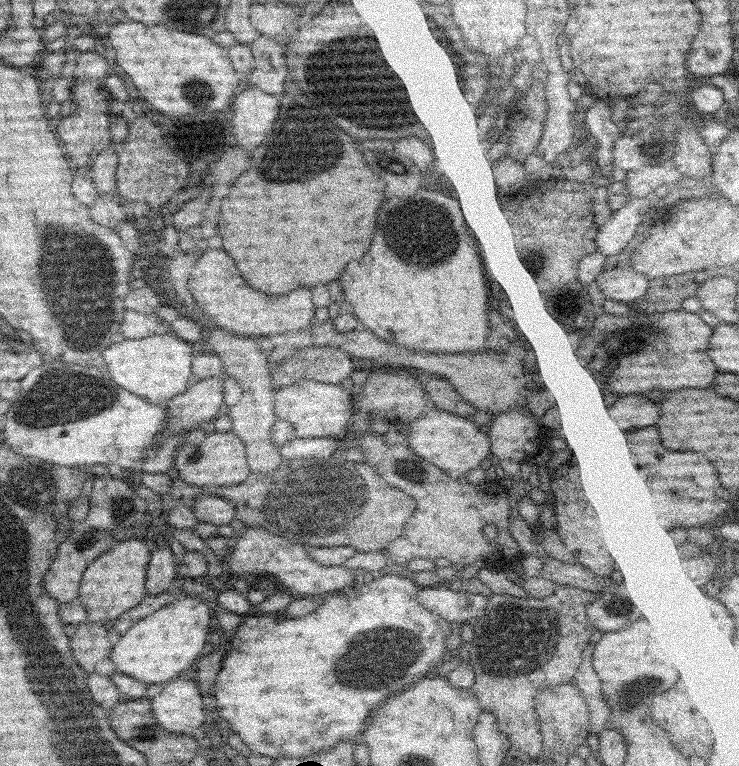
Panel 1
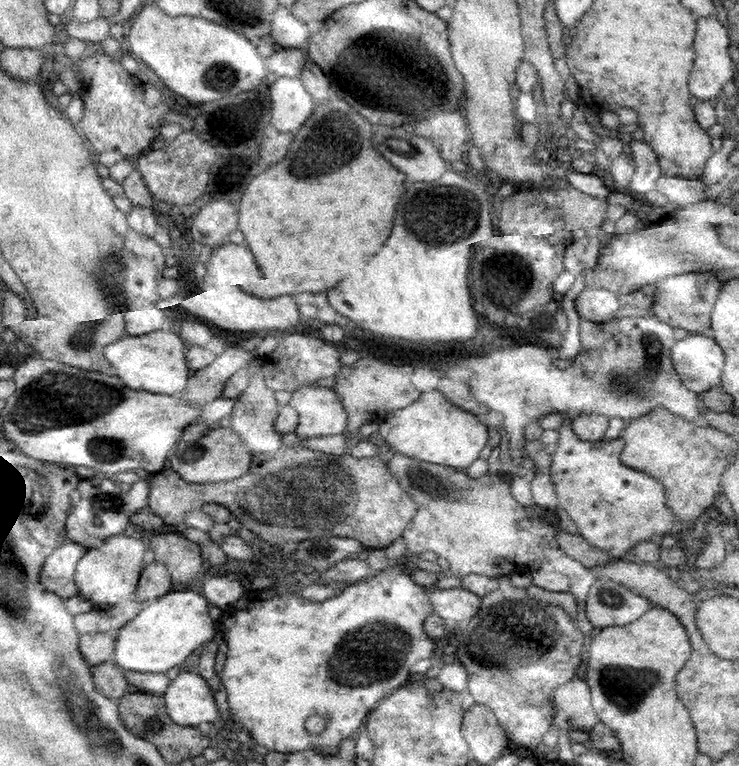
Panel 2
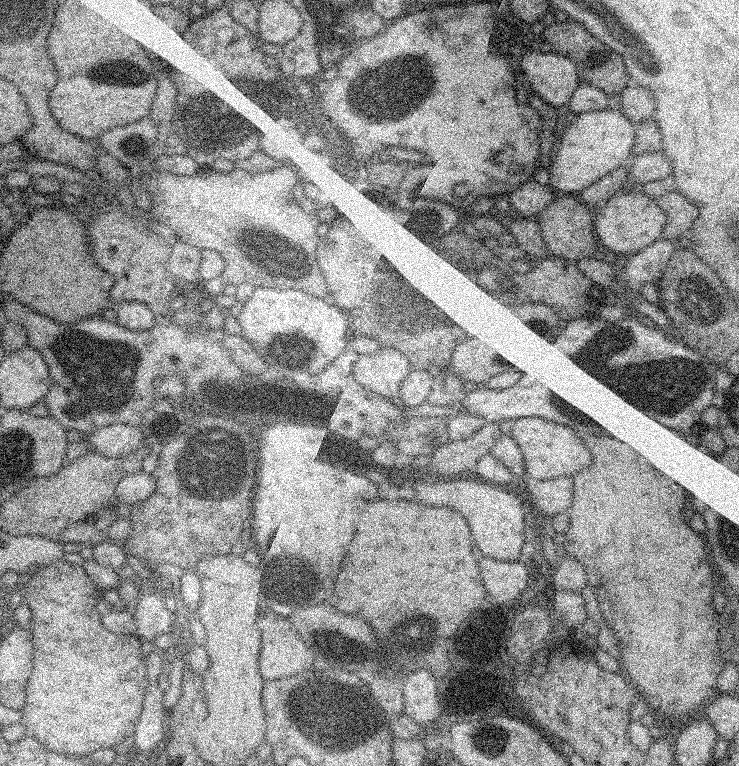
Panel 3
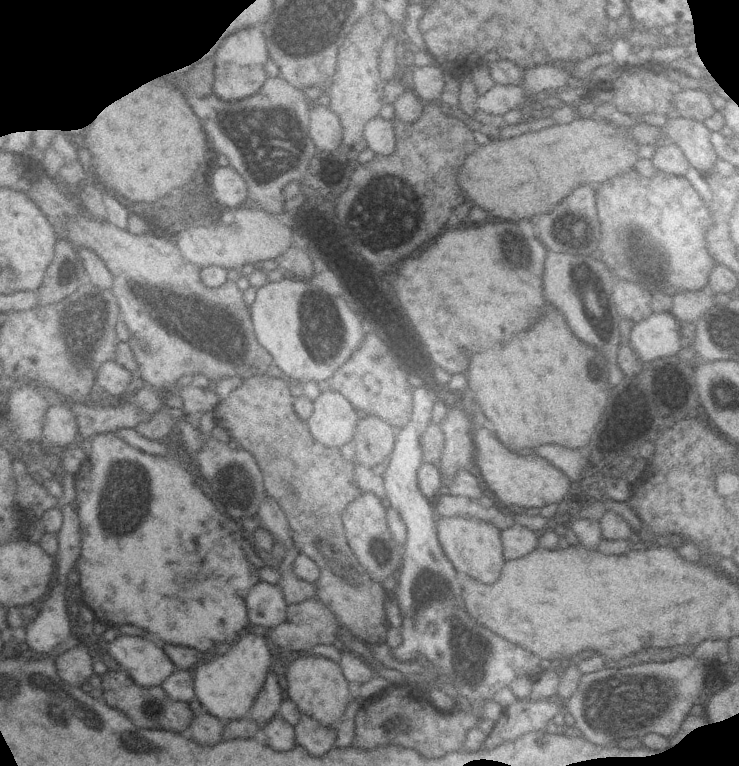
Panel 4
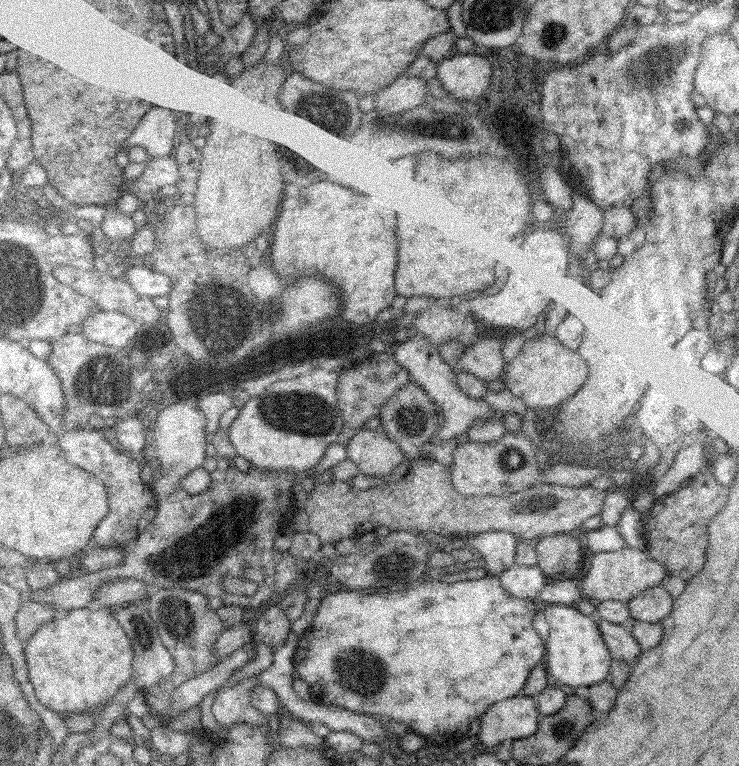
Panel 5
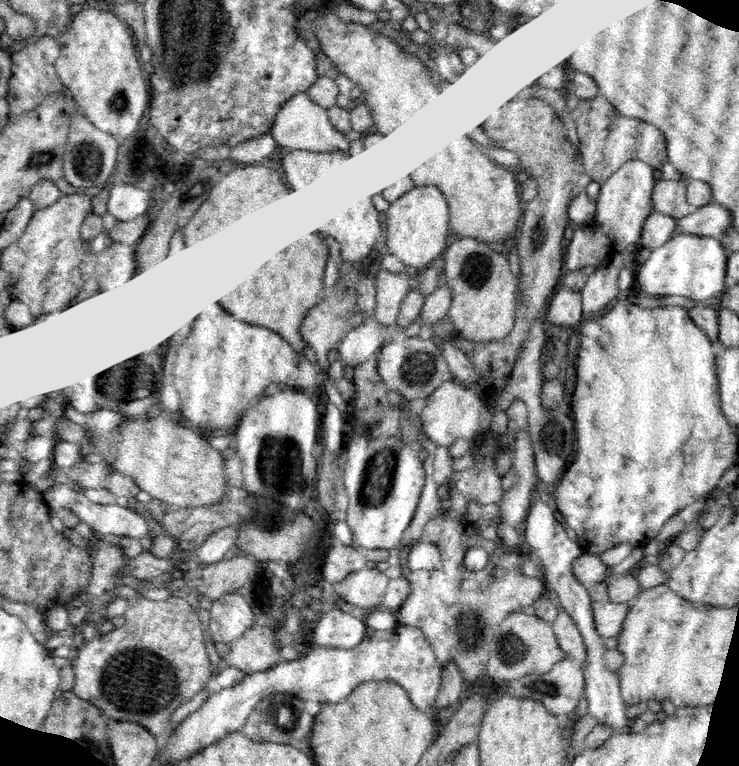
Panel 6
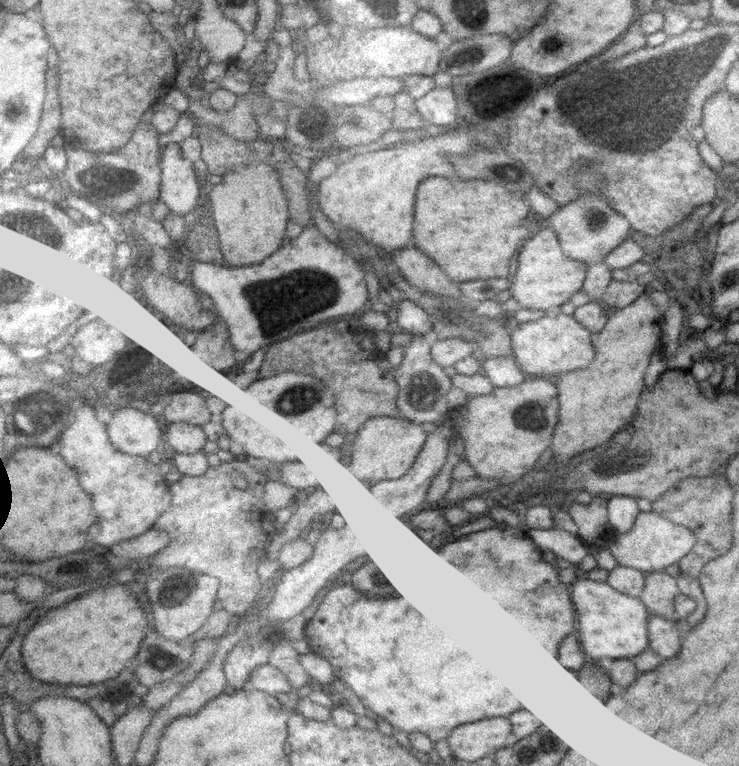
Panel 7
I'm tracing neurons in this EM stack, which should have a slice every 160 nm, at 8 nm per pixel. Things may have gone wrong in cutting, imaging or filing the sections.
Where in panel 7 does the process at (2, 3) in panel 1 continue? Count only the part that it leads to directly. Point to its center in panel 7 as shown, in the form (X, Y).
(726, 126)

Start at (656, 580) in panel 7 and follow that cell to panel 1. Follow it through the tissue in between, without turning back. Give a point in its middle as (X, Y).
(74, 553)

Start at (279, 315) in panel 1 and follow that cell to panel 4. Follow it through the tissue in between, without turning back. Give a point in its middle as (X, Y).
(531, 481)

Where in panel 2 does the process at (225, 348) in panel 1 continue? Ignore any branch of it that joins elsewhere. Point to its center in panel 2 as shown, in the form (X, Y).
(252, 413)

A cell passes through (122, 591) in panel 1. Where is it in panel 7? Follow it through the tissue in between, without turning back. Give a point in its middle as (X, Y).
(655, 542)

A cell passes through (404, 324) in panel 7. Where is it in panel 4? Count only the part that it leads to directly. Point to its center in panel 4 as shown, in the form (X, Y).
(435, 623)

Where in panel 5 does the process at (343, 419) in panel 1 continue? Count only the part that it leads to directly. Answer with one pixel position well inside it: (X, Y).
(374, 452)

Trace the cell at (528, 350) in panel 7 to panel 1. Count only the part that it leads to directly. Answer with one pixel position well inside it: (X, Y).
(155, 369)

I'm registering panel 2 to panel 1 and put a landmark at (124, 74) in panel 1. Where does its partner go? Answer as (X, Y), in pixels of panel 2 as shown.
(146, 68)

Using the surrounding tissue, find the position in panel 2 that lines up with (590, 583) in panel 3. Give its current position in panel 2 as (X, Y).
(130, 233)

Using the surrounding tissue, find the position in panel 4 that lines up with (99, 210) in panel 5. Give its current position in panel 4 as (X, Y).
(426, 65)

